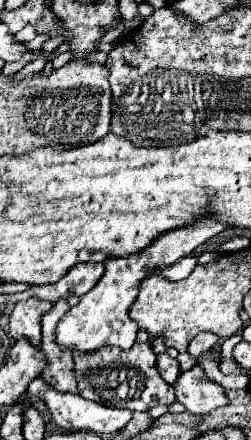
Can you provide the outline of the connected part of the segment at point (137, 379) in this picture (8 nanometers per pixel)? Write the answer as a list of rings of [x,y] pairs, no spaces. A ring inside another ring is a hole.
[[[134,344],[128,352],[122,352],[120,348],[102,348],[102,352],[90,352],[90,356],[74,356],[74,364],[80,394],[86,400],[138,412],[150,410],[158,404],[172,404],[176,400],[174,388],[166,384],[156,370],[156,354],[150,344]]]

